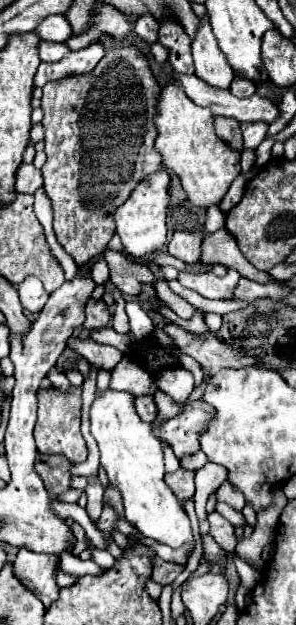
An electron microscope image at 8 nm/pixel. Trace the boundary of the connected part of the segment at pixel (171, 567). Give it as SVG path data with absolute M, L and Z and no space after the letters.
M153 557L153 575L151 575L151 579L153 579L155 583L163 585L163 587L169 585L169 583L173 583L175 577L181 575L183 571L185 571L185 567L179 565L179 563L163 561L163 559L159 559L159 557Z

